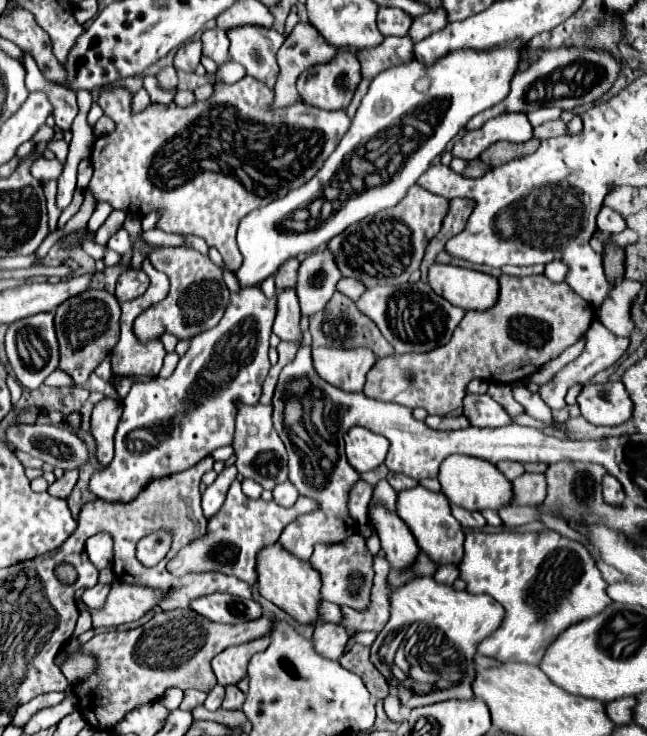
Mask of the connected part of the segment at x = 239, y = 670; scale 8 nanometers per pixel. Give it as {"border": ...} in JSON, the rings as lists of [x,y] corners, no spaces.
{"border":[[[268,636],[252,640],[248,644],[240,644],[240,646],[230,646],[226,650],[222,650],[214,660],[212,660],[212,668],[214,674],[218,678],[220,686],[236,686],[242,678],[246,678],[246,666],[248,660],[256,654],[256,652],[264,652],[264,648],[268,648],[270,640]]]}

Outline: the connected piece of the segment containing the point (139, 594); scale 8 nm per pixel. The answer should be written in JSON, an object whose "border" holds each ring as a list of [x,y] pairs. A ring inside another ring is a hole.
{"border":[[[114,582],[108,594],[108,600],[102,608],[88,608],[80,604],[80,610],[90,612],[94,628],[112,628],[120,624],[128,624],[144,616],[152,606],[158,604],[162,592],[144,588],[144,586],[130,586],[124,582]]]}

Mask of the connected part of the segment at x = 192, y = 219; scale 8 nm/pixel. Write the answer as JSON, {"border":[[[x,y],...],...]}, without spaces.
{"border":[[[246,76],[236,84],[216,84],[216,92],[208,102],[196,102],[188,108],[176,104],[150,104],[140,114],[130,110],[130,96],[122,92],[126,92],[126,88],[102,92],[98,98],[104,114],[114,120],[116,130],[108,136],[96,138],[92,146],[90,160],[94,176],[88,190],[94,200],[106,200],[114,206],[114,210],[138,216],[158,210],[160,218],[156,228],[168,234],[204,238],[208,246],[222,254],[232,272],[236,272],[242,264],[242,256],[236,246],[236,228],[242,216],[278,200],[280,196],[286,196],[292,188],[310,180],[350,128],[350,118],[344,110],[328,112],[308,108],[302,100],[298,100],[292,108],[268,112],[266,106],[272,104],[272,90],[264,88],[264,84],[252,76]]]}

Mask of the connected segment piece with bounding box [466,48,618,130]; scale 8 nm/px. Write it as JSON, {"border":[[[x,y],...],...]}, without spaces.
{"border":[[[558,48],[548,50],[538,56],[536,62],[532,62],[526,70],[516,72],[512,80],[510,94],[496,104],[496,108],[490,108],[488,112],[480,112],[480,116],[474,116],[468,122],[466,130],[480,128],[486,120],[496,118],[504,112],[532,112],[542,106],[554,106],[562,110],[572,110],[576,106],[592,104],[596,102],[604,92],[610,90],[614,80],[618,78],[618,60],[612,58],[606,52],[596,52],[590,48]]]}

